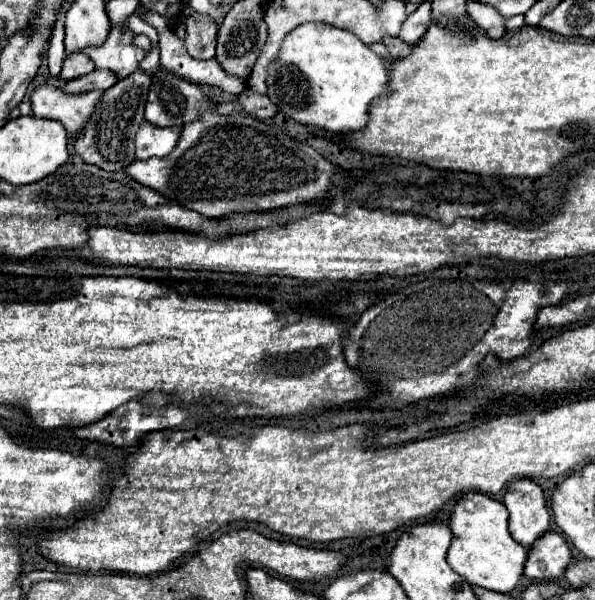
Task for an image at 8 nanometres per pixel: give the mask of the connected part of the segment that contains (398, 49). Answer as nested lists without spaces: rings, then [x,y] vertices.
[[[384,38],[384,46],[388,48],[388,52],[392,54],[392,58],[404,58],[406,54],[410,54],[412,46],[406,44],[400,38]]]

